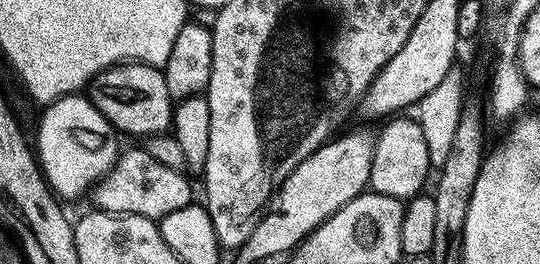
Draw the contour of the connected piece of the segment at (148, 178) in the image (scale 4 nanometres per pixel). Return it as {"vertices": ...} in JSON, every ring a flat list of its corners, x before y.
{"vertices":[[137,146,134,152,120,157,113,169,92,189,91,197,102,212,112,212,123,216,145,216,160,222,171,210,183,210,194,199,186,177,180,172,163,166,144,147]]}

